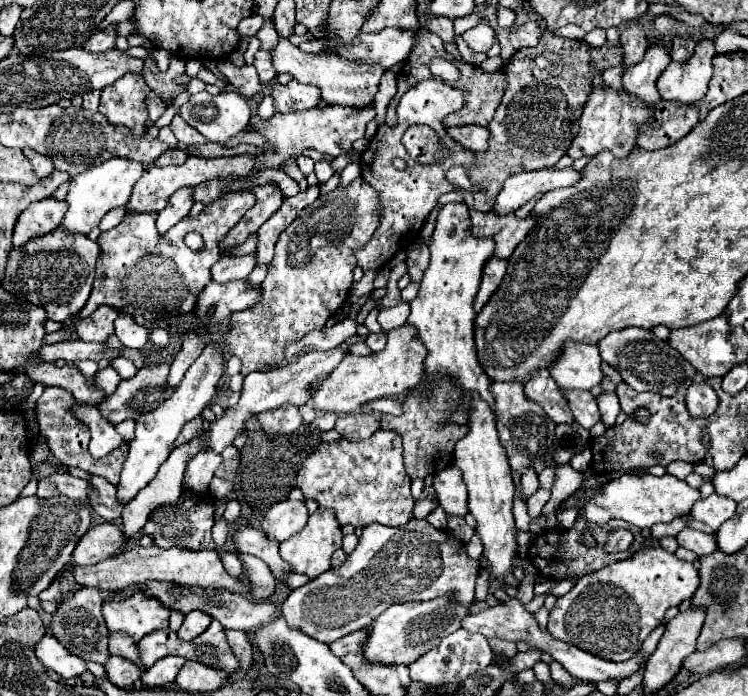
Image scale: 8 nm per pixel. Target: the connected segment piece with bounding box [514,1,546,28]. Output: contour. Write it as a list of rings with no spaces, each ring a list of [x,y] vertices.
[[[528,1],[523,2],[523,4],[518,7],[515,12],[517,17],[514,22],[514,26],[521,26],[527,21],[536,21],[542,28],[546,27],[545,21],[538,13],[532,10]]]

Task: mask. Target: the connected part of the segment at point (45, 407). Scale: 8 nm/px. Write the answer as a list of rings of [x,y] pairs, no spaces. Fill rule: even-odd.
[[[44,388],[44,394],[38,398],[38,406],[36,406],[36,416],[38,416],[38,424],[40,424],[40,434],[46,438],[46,446],[52,452],[52,456],[62,464],[62,466],[76,466],[82,468],[90,474],[102,476],[112,484],[118,484],[120,480],[120,472],[122,472],[122,464],[128,456],[128,446],[120,446],[116,450],[112,450],[108,456],[104,458],[92,458],[92,454],[88,452],[88,442],[90,442],[90,430],[86,424],[82,424],[80,420],[76,420],[70,414],[70,408],[74,404],[74,398],[70,396],[70,392],[66,392],[64,388]]]

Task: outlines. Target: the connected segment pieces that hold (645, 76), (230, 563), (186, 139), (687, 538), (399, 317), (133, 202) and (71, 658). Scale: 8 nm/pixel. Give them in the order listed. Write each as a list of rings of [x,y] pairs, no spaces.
[[[662,44],[650,46],[648,52],[644,54],[644,60],[634,64],[632,68],[628,68],[628,72],[624,72],[624,76],[622,76],[624,90],[630,96],[638,98],[644,106],[656,104],[660,100],[660,96],[656,92],[656,80],[664,72],[668,62],[670,62],[668,50]]]
[[[222,552],[220,560],[222,560],[222,564],[224,564],[224,568],[228,570],[230,576],[240,576],[242,574],[242,564],[240,564],[240,560],[234,552]]]
[[[178,114],[174,116],[174,120],[172,120],[170,128],[172,128],[174,136],[178,138],[178,142],[180,142],[182,146],[188,146],[188,144],[197,145],[202,144],[202,142],[206,142],[206,140],[204,140],[204,136],[202,136],[200,132],[196,132],[190,124],[186,124],[186,122],[182,120],[182,116],[178,116]]]
[[[684,528],[678,536],[676,536],[678,544],[692,550],[698,558],[702,556],[708,556],[712,552],[718,550],[718,544],[716,544],[716,536],[712,534],[706,534],[706,532],[700,532],[700,530],[692,530],[692,528]]]
[[[400,302],[400,304],[394,306],[394,308],[384,308],[384,310],[380,310],[378,322],[380,322],[380,326],[382,326],[386,332],[390,332],[390,330],[400,328],[400,326],[406,322],[408,312],[410,312],[410,304],[408,304],[408,302]]]
[[[240,154],[240,156],[222,156],[222,158],[196,158],[196,156],[188,156],[188,160],[180,166],[148,166],[140,180],[136,182],[134,190],[132,190],[132,196],[126,204],[126,212],[132,212],[132,214],[144,214],[144,212],[160,212],[166,204],[168,204],[168,198],[180,190],[180,188],[186,188],[186,186],[196,186],[204,180],[210,180],[212,176],[228,176],[228,174],[244,174],[248,172],[248,168],[252,168],[252,156],[246,156],[246,154]]]
[[[46,634],[40,640],[40,644],[36,648],[36,656],[46,668],[58,672],[62,678],[78,678],[80,674],[88,672],[86,662],[82,658],[70,654],[52,634]]]

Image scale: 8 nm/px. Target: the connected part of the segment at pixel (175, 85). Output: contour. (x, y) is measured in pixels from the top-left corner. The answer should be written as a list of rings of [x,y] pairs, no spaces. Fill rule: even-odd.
[[[148,58],[148,76],[146,76],[144,80],[146,80],[146,84],[148,84],[160,98],[164,98],[166,102],[170,102],[172,98],[176,98],[180,92],[186,90],[188,84],[176,82],[176,78],[184,74],[184,60],[182,60],[182,58],[172,58],[166,72],[162,72],[162,70],[154,72],[154,70],[152,70],[152,64],[154,64],[154,62]]]

